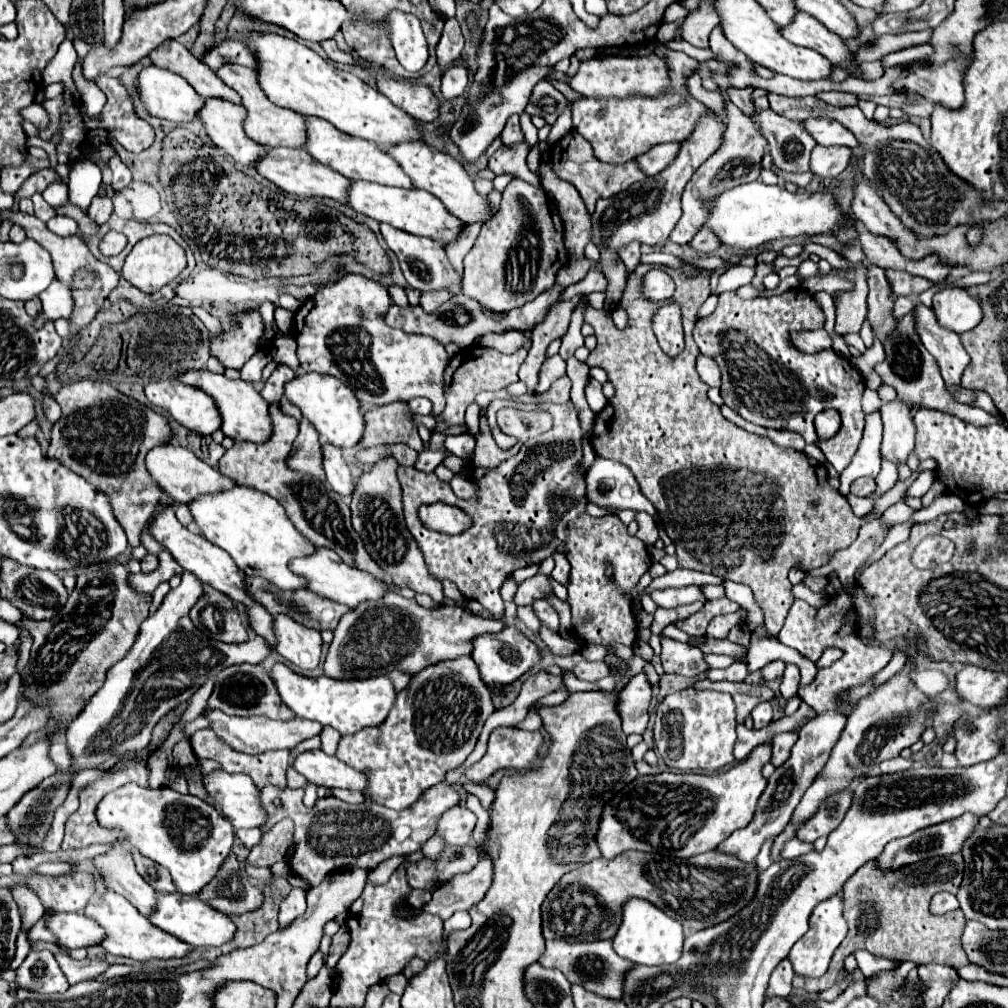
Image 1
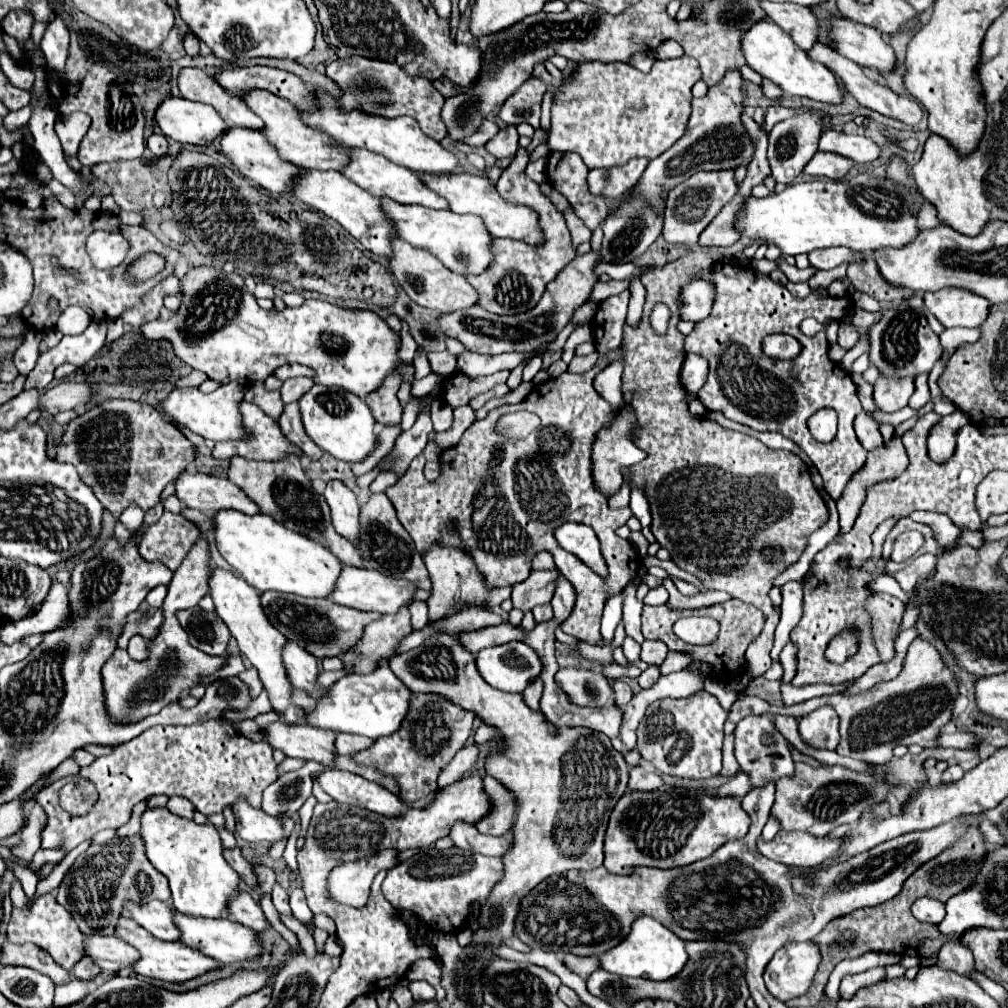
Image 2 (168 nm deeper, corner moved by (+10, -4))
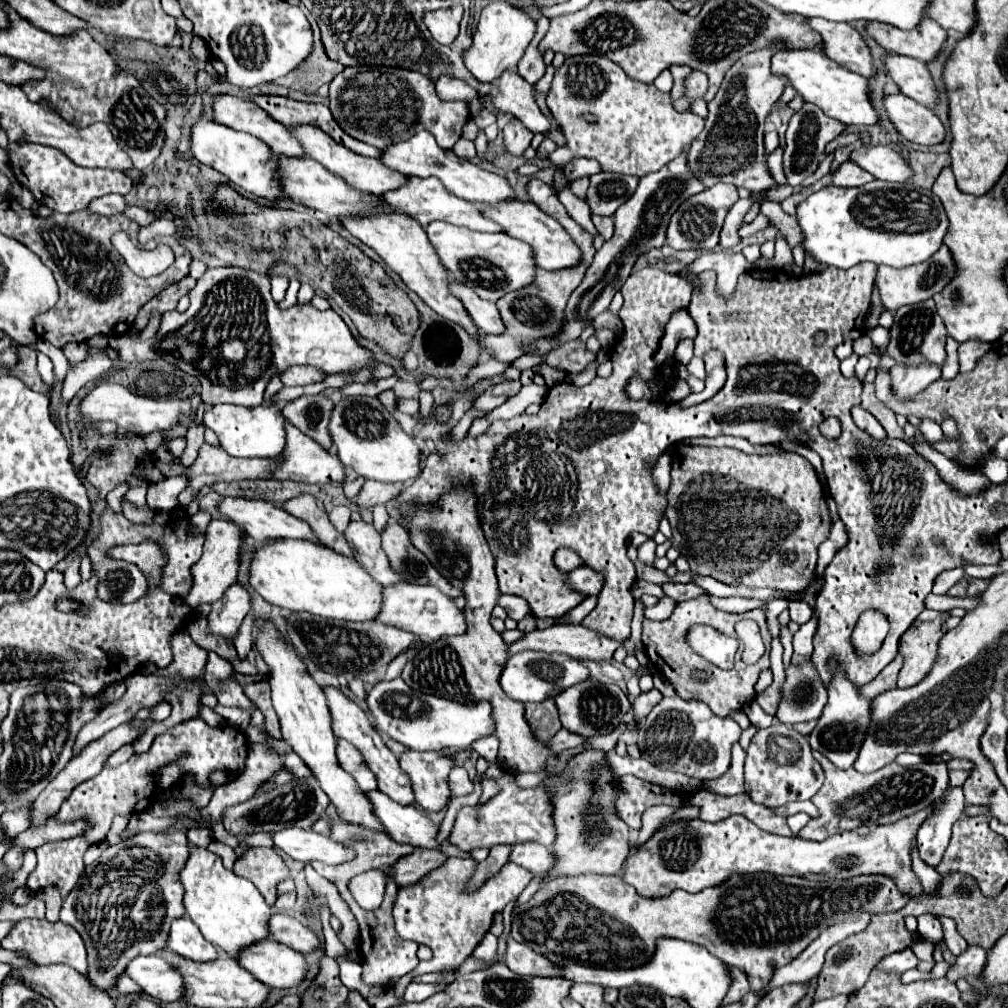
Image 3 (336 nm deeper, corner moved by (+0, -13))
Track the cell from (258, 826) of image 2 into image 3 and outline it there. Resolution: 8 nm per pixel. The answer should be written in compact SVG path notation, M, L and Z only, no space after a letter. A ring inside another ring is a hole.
M288 827L284 831L270 833L274 839L274 847L282 849L296 861L322 861L326 865L338 865L348 863L354 859L352 847L346 847L330 835L314 833L312 829L300 829L300 827Z

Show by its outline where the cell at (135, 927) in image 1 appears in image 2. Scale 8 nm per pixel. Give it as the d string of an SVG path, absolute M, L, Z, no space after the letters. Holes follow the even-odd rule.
M120 916L118 926L114 930L114 936L126 940L130 946L134 946L140 952L138 962L130 968L136 974L142 974L142 976L148 976L148 978L160 978L160 980L168 980L168 982L184 982L184 980L196 978L196 976L200 976L200 974L218 966L216 960L212 960L206 954L200 954L198 950L192 950L192 948L184 946L182 942L162 942L162 940L154 938L150 932L146 932L140 924L136 924L128 916Z

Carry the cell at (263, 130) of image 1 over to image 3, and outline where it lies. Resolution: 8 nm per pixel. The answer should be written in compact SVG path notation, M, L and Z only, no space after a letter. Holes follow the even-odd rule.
M302 125L302 127L290 127L290 131L296 135L296 139L300 139L304 153L312 159L316 159L318 163L322 163L328 171L332 171L334 175L344 177L352 187L362 189L362 191L370 191L378 197L382 197L384 193L402 187L404 181L408 181L406 175L400 175L398 171L388 169L384 163L380 163L378 159L368 159L368 157L360 157L348 149L344 149L340 143L336 143L334 139L330 139L324 131L320 131L318 127L310 127L310 125Z

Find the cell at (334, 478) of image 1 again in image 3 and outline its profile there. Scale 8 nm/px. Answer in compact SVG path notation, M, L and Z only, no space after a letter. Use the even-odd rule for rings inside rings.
M352 521L346 529L346 539L348 545L354 551L354 559L384 587L402 583L404 579L400 579L400 575L394 575L396 571L392 571L386 553L380 547L380 533L376 533L376 529L364 521Z

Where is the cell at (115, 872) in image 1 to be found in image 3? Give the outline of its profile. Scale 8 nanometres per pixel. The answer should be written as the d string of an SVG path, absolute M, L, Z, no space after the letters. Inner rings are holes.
M188 917L172 921L168 949L184 959L198 961L198 963L218 959L218 949L202 937L200 929Z

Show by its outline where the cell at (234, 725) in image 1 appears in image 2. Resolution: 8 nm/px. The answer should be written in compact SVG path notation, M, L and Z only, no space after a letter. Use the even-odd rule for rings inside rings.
M272 722L262 730L264 742L274 750L282 750L286 756L316 760L332 766L334 758L334 734L310 724L288 726L286 722Z

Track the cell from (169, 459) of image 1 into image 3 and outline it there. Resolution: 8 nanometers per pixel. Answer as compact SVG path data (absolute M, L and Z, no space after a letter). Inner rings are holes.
M226 497L222 503L220 503L220 511L234 523L238 523L242 529L246 529L248 535L252 535L252 539L260 545L268 543L268 541L276 541L276 539L304 539L304 541L310 541L310 543L316 543L316 545L322 545L316 535L312 533L312 529L308 527L306 521L300 521L298 517L286 513L280 505L274 505L270 501L250 501L250 499L232 499L232 497Z

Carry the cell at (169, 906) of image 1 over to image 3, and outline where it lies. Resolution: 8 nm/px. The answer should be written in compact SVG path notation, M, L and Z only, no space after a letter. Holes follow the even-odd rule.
M274 939L250 947L240 955L238 963L264 985L278 989L298 987L308 975L304 955L284 943L276 943Z

